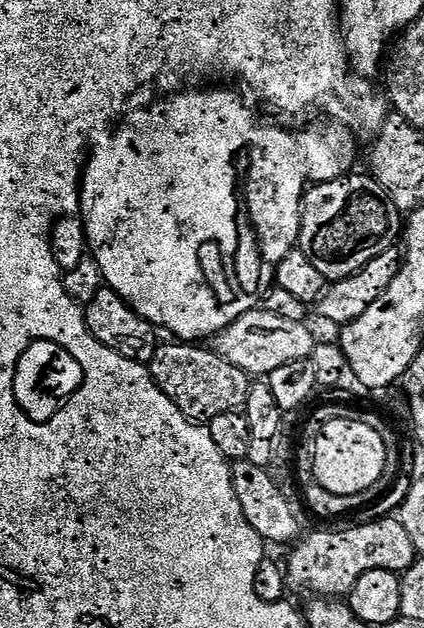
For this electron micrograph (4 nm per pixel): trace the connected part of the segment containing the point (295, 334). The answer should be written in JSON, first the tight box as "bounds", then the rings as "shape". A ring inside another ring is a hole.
{"bounds":[212,308,316,377],"shape":[[[263,308],[246,312],[236,322],[213,339],[212,346],[222,358],[232,362],[238,369],[251,377],[267,376],[277,373],[278,369],[289,364],[289,358],[309,359],[316,346],[309,328],[304,322],[287,320],[268,313]]]}

